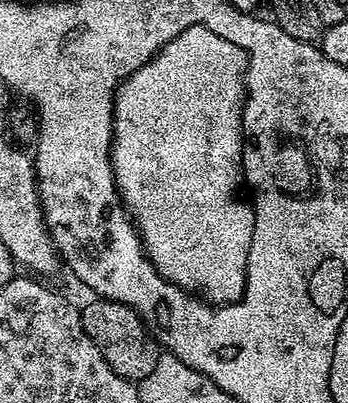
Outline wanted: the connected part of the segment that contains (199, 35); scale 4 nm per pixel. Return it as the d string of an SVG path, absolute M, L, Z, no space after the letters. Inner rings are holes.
M184 26L165 46L154 55L145 66L139 66L133 74L125 78L120 83L112 104L112 171L116 177L116 189L119 197L122 199L123 205L126 207L134 225L137 234L140 236L140 245L144 247L144 253L148 259L154 264L154 268L168 282L173 282L176 286L180 286L183 290L191 290L193 294L204 299L205 302L211 302L217 306L226 306L229 302L237 302L244 295L244 289L248 283L248 261L250 260L250 248L252 247L252 233L256 227L256 211L253 203L248 202L240 195L240 186L242 187L242 155L244 153L244 140L242 137L242 119L244 117L244 99L246 97L246 75L248 72L248 53L238 44L230 44L230 40L222 40L222 36L218 36L214 32L210 32L210 28L205 26Z

